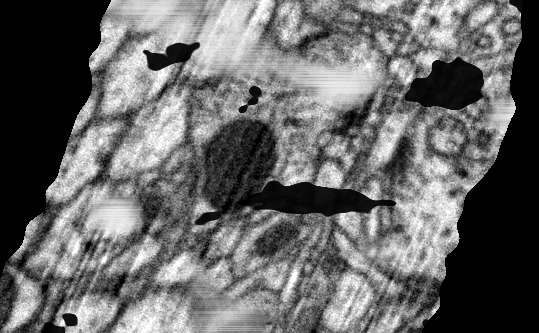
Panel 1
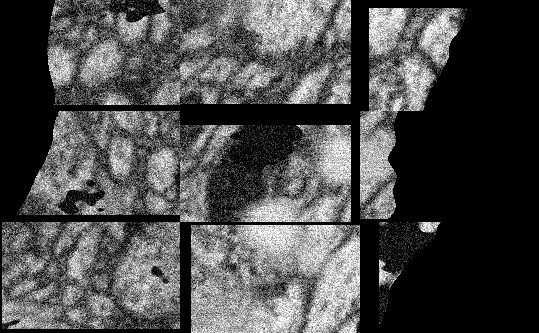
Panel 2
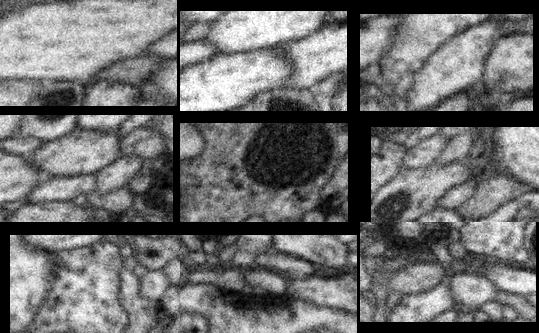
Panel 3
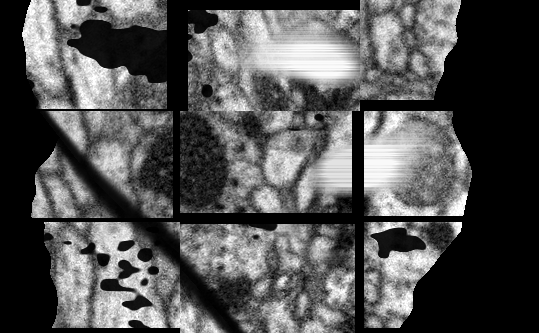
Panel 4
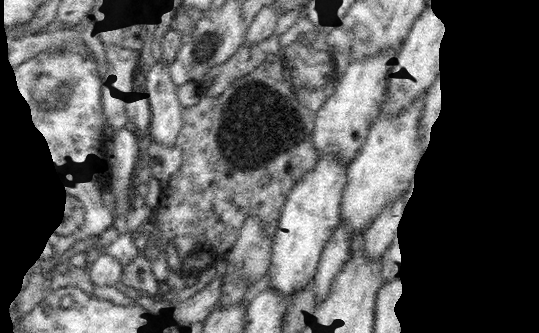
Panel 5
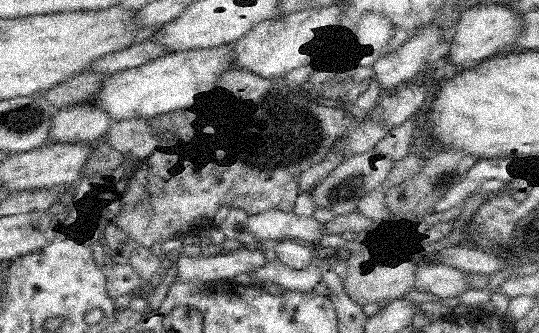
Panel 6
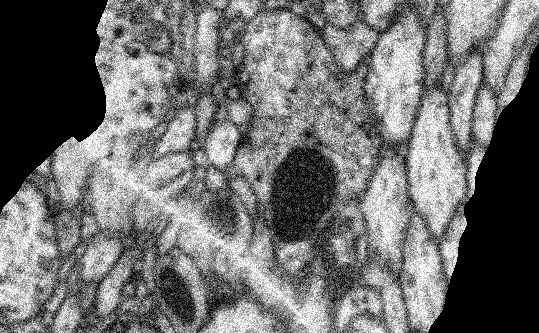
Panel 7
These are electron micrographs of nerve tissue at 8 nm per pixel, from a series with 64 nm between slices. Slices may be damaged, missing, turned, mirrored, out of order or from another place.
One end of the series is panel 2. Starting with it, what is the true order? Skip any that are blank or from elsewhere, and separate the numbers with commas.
2, 7, 1, 6, 5, 3, 4

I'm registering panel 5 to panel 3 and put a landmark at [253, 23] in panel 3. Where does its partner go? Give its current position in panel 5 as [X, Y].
[379, 172]

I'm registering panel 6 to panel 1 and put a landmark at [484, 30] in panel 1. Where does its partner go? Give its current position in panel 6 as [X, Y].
[72, 328]

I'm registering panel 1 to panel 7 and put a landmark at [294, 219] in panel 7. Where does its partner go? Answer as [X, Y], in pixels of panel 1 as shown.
[227, 189]

